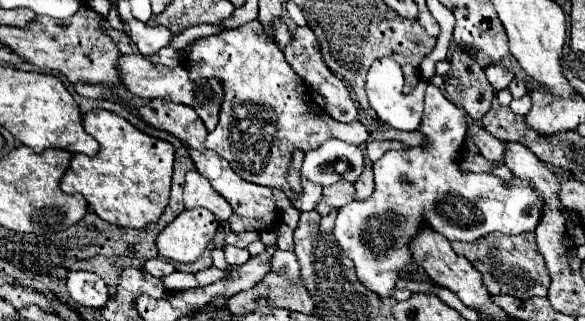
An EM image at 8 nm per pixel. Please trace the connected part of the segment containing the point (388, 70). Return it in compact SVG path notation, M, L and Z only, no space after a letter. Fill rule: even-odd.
M381 57L377 61L373 61L373 65L367 71L367 83L365 83L365 91L369 97L369 103L373 107L373 111L377 111L377 117L391 125L393 129L401 129L401 131L415 131L419 129L419 121L421 121L421 113L423 113L423 93L425 93L427 81L421 79L419 87L411 93L411 95L403 95L403 73L401 73L401 65L389 57Z

